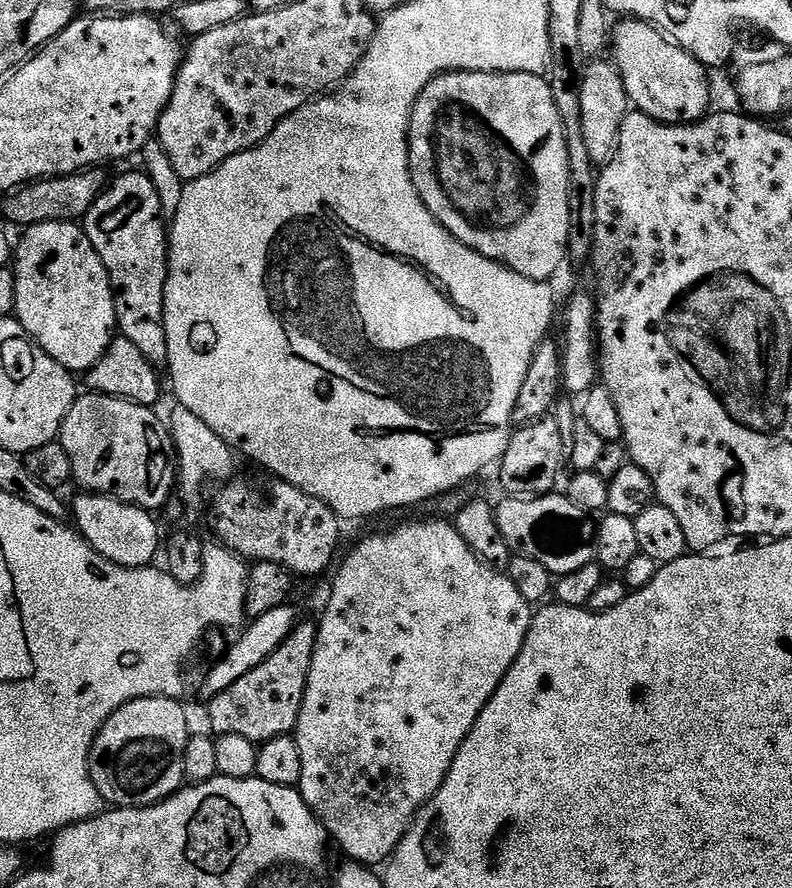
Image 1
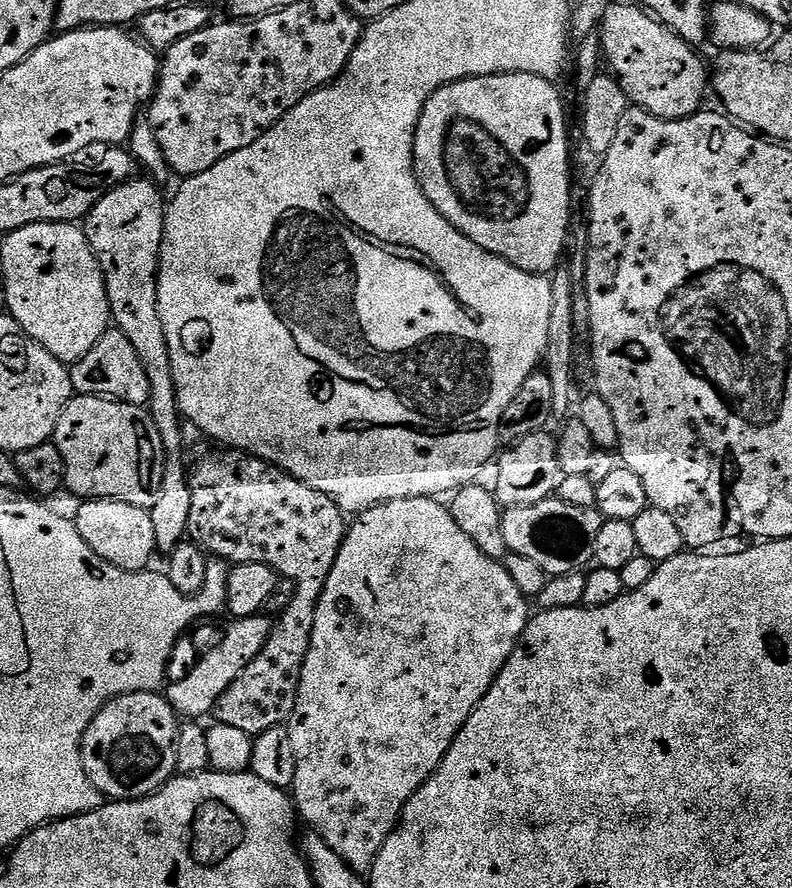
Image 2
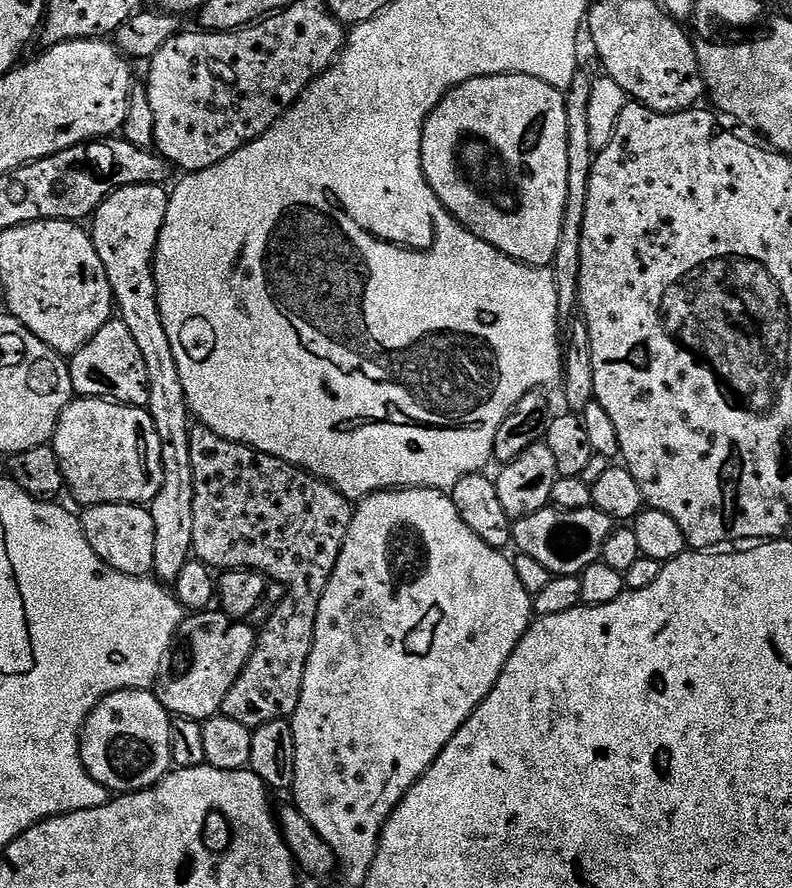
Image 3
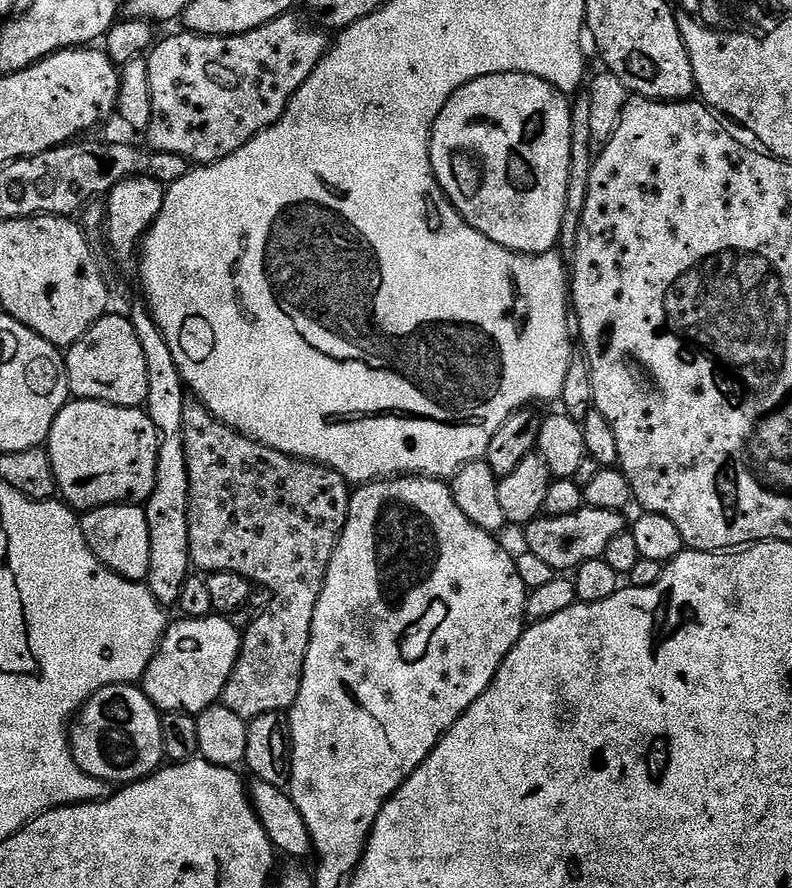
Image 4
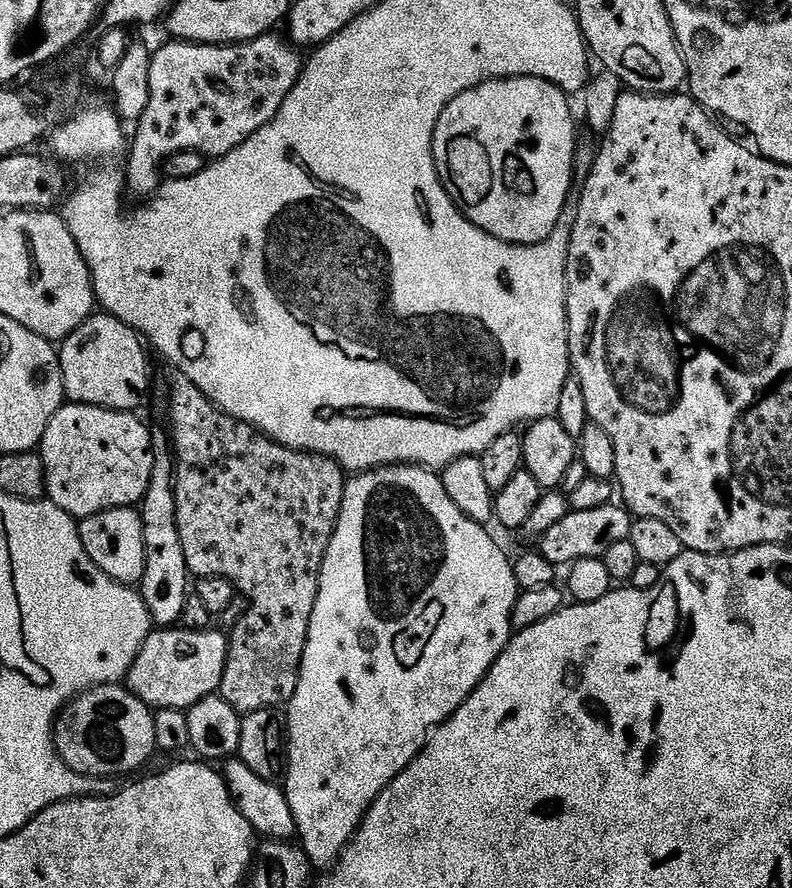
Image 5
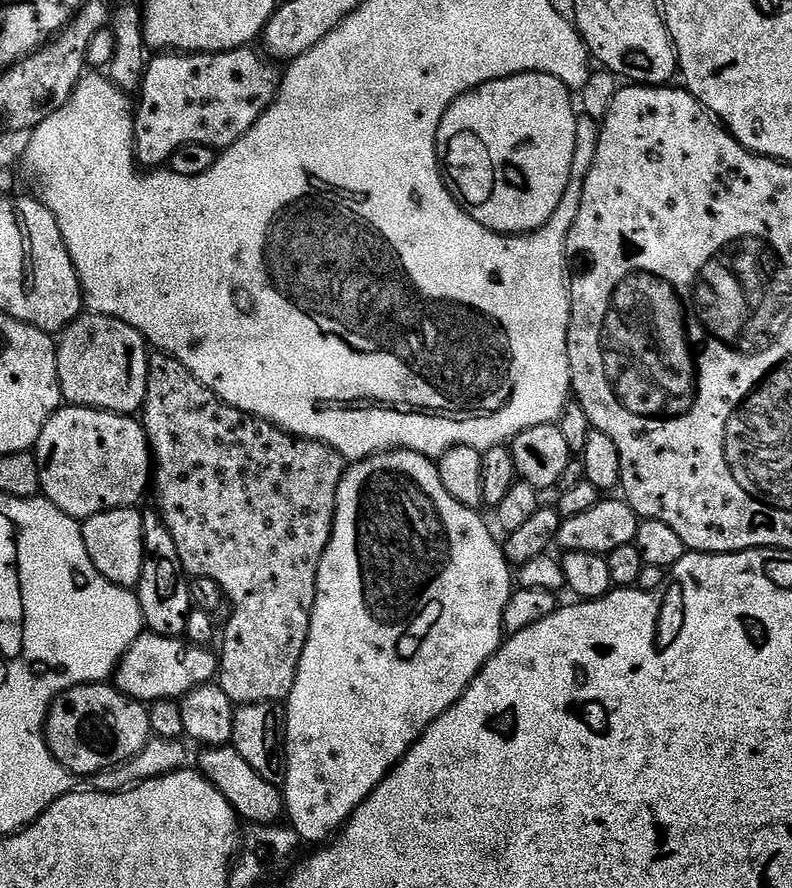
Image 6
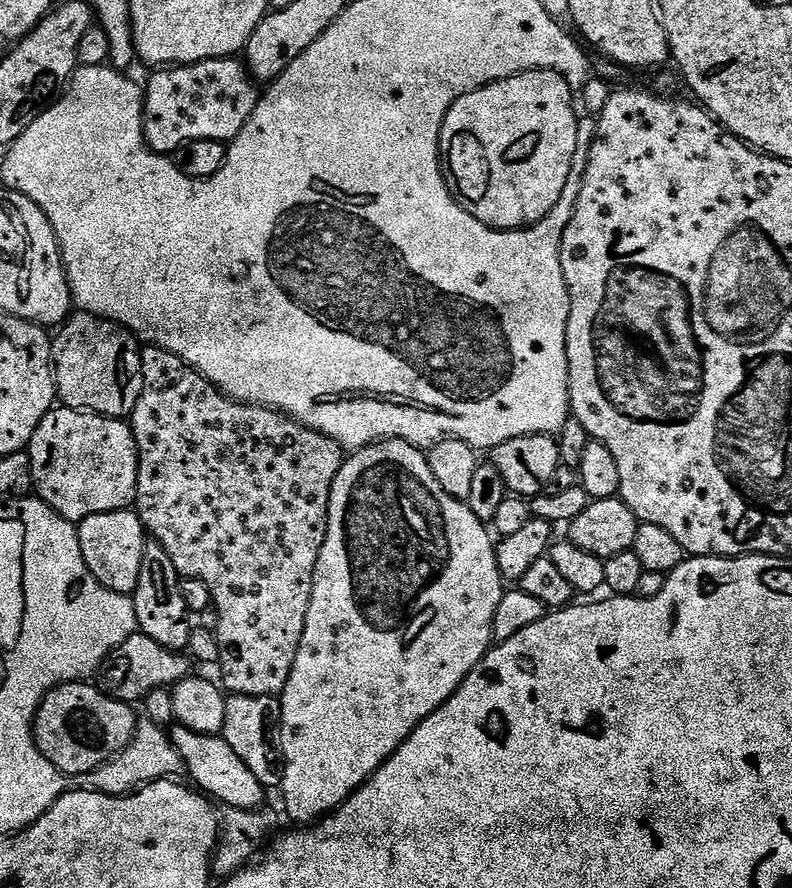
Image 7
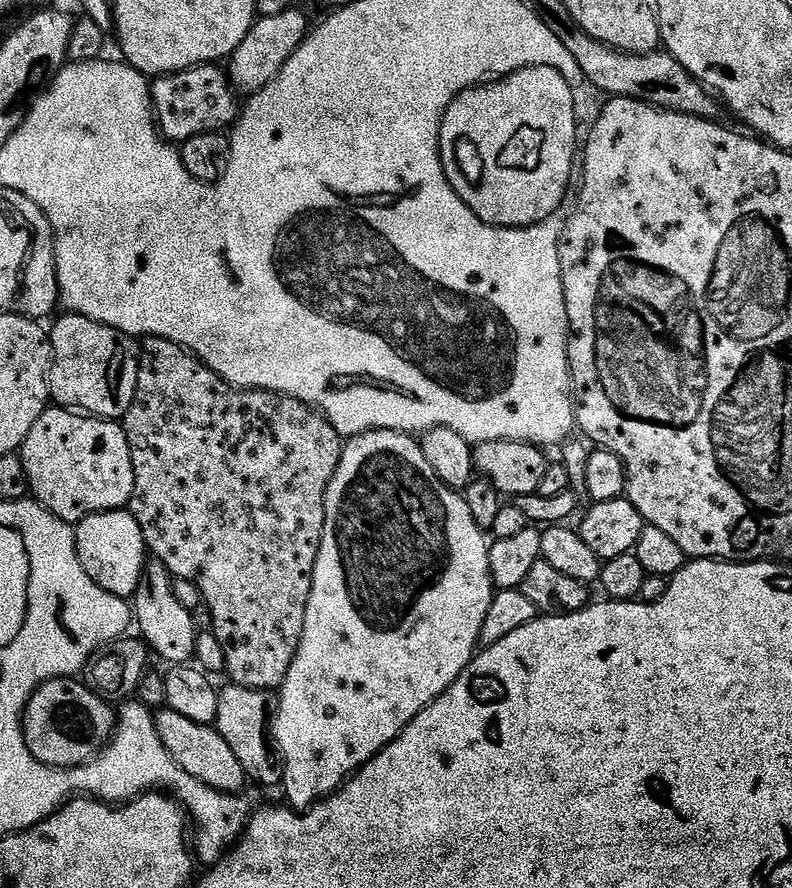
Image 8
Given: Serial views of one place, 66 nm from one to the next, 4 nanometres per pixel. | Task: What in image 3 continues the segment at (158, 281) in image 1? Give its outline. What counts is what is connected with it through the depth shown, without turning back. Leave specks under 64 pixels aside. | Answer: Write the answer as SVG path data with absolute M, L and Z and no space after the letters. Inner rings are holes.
M135 184L120 188L110 194L96 207L91 217L90 235L94 242L94 250L98 250L98 258L102 258L102 266L106 266L106 274L110 278L110 290L115 307L118 309L118 319L130 330L142 359L146 361L146 378L150 398L148 413L154 418L154 430L158 430L158 442L162 442L162 490L151 502L150 511L154 518L154 566L152 572L155 579L165 585L175 585L176 579L182 574L182 566L193 559L192 543L194 542L194 470L190 462L190 438L192 437L193 421L190 419L186 390L182 390L182 382L178 378L178 362L174 362L174 346L170 346L170 338L166 338L166 326L162 326L162 314L158 306L156 293L156 247L162 234L162 226L166 222L168 196L159 184Z

